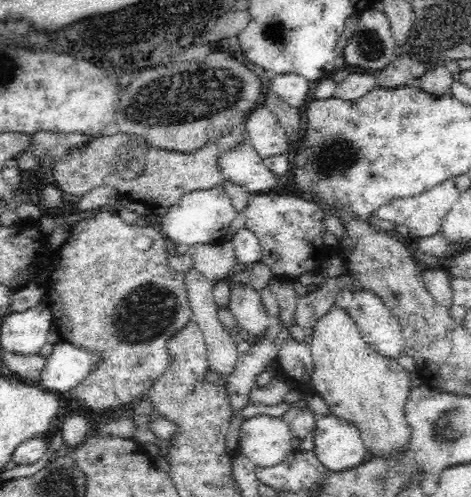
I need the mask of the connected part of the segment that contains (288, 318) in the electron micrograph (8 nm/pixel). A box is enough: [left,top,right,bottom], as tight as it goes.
[268,279,304,341]

